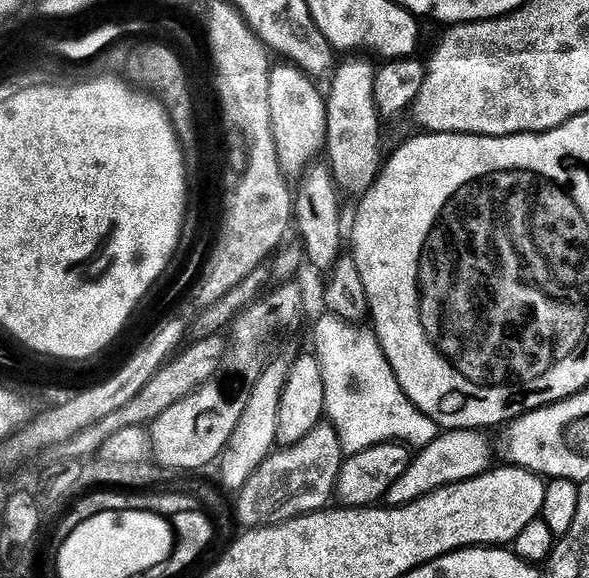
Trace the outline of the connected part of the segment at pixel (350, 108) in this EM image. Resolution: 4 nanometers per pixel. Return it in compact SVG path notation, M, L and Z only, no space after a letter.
M352 60L346 63L336 74L331 90L328 90L327 126L328 138L326 146L332 160L332 175L336 184L345 192L350 192L358 197L370 192L382 171L384 153L382 154L382 128L377 116L374 98L374 81L377 69L375 66L362 61Z

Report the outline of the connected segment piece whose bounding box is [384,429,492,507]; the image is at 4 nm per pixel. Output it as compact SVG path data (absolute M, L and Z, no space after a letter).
M455 429L439 435L435 442L425 445L419 451L421 454L413 459L409 470L384 497L385 503L389 507L412 504L428 493L459 481L470 480L487 471L491 465L492 448L482 435L484 434L481 431L475 429Z

